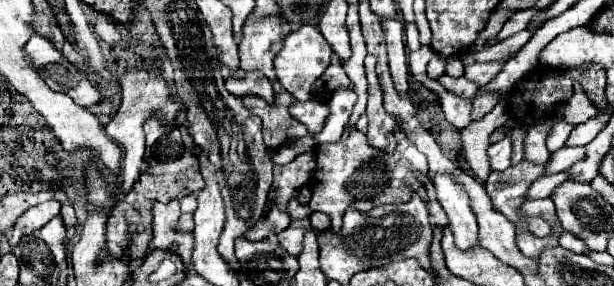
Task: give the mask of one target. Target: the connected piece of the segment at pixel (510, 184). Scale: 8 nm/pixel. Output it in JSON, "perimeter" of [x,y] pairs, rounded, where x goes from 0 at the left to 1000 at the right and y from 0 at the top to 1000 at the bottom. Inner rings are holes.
{"perimeter":[[[857,559],[840,573],[837,587],[827,587],[821,601],[798,601],[792,629],[792,678],[801,692],[801,713],[811,741],[818,741],[834,783],[840,790],[860,790],[860,762],[847,755],[847,720],[857,699],[857,664],[863,643],[879,622],[889,594],[889,573],[873,580]]]}

